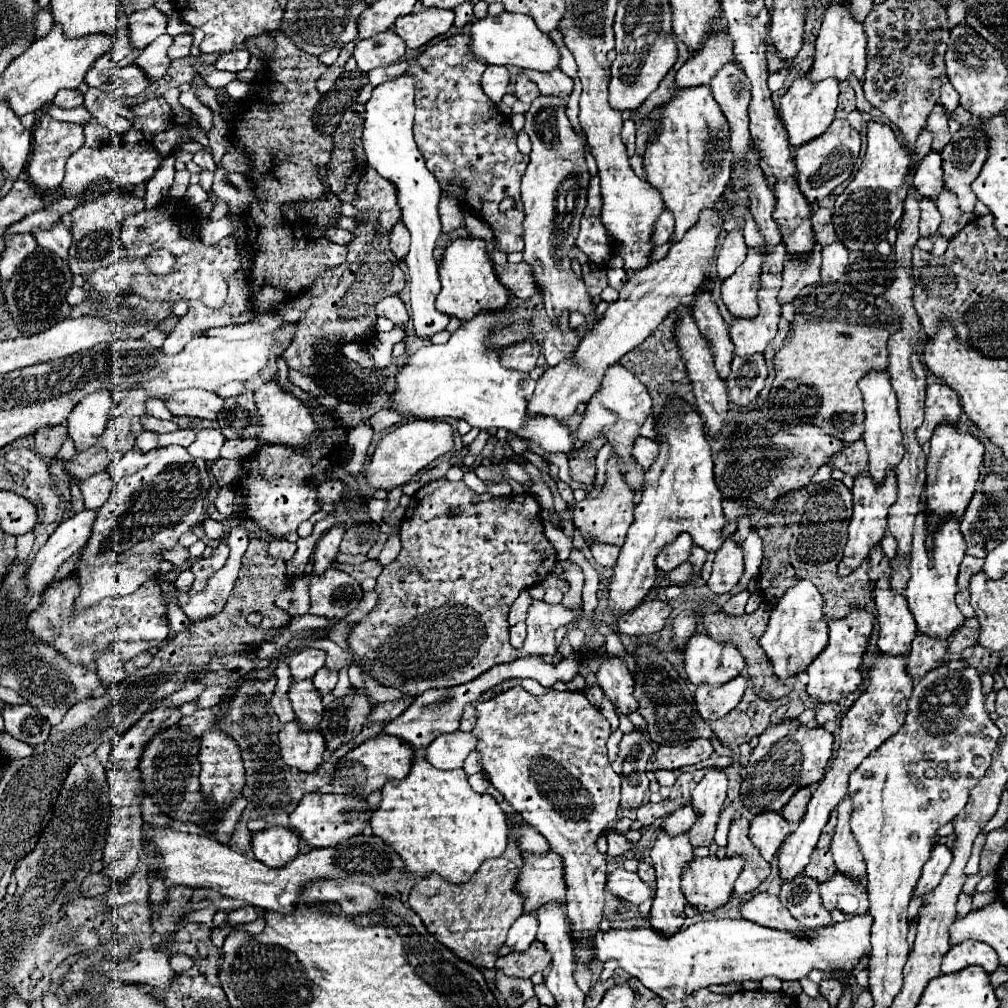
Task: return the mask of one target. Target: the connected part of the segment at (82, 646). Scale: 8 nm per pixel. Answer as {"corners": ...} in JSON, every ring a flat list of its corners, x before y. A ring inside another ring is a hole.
{"corners":[[69,574,43,592,41,606,27,618,27,630,31,630,35,638,51,644,51,648,73,664,87,666,95,662,95,658,99,658,99,654,103,654,107,648,115,648,121,654,121,662,127,662,145,650,163,646,171,636,157,578,143,582,143,586,139,586,139,590,135,590,131,596,103,600,83,610,83,614,75,614,75,618,71,618,75,594,79,594,79,582,75,582,75,574]]}

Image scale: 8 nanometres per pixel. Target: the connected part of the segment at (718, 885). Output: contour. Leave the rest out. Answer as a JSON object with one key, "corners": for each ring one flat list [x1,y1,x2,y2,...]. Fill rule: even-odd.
{"corners":[[695,858,689,862,687,870,683,872,681,890,687,898,687,904,697,908,699,914,713,912,727,904,735,880,743,870,743,858]]}

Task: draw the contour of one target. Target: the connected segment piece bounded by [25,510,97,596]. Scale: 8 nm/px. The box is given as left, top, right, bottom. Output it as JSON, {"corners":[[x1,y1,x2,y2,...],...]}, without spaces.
{"corners":[[83,510,57,526,49,540,39,548,27,570,25,578,29,596,45,590,47,584,55,578,57,570,63,566,63,562,67,562,75,552,79,552,87,544,95,518,97,512]]}

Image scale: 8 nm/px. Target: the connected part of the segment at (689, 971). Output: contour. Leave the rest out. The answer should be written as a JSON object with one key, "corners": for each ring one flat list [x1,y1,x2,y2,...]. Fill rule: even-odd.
{"corners":[[869,914,863,916,851,916,841,924,833,924,827,928,811,930,811,938,797,938,789,932,763,928,749,920,699,920,691,924,687,930,681,928,671,938,655,932,653,928,637,928,637,930,609,930,609,932,597,932,595,936,595,958,601,962,617,960,619,966,629,972,633,978,637,978,645,988,649,988,653,994,663,998,665,1002,683,1000,691,992,699,988,709,988,713,984,729,984,729,982,745,982,745,980,757,980,761,982,767,976,775,976,779,980,799,980,807,976,813,968,821,968,825,972,825,978,831,978,833,970,839,968,843,974,851,976,853,966,861,960,863,954,869,954,869,930,871,930,873,918]]}

